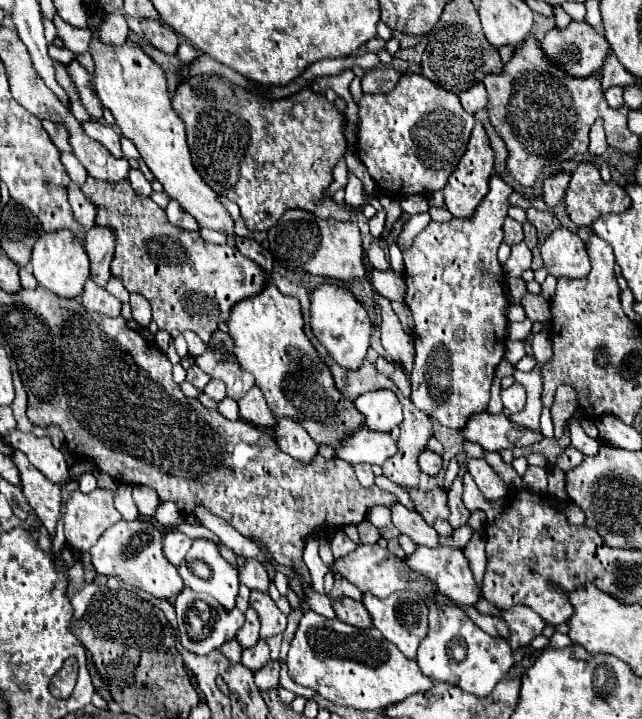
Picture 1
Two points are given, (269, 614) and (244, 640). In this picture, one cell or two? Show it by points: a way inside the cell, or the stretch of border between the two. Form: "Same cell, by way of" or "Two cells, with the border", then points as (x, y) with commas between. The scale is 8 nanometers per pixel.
Two cells, with the border (249, 607), (253, 608), (258, 613), (261, 624), (259, 631), (261, 639)

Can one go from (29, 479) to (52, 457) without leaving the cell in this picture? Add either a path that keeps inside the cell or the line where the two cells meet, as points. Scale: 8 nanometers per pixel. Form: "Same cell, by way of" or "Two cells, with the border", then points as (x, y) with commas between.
Two cells, with the border (11, 447), (21, 450), (21, 453), (28, 457), (32, 466), (40, 470), (50, 482), (62, 485)

